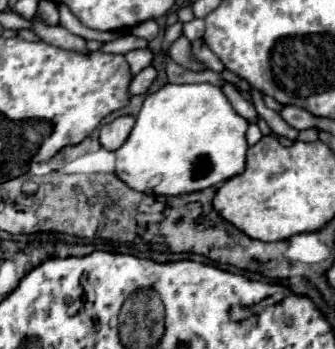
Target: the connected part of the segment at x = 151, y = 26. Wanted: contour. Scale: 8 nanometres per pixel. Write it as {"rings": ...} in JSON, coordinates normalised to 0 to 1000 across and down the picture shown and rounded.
{"rings":[[[433,57],[421,69],[409,69],[403,80],[391,80],[391,97],[415,103],[415,109],[433,109],[433,115],[457,115],[475,92],[475,74],[463,57]]]}

